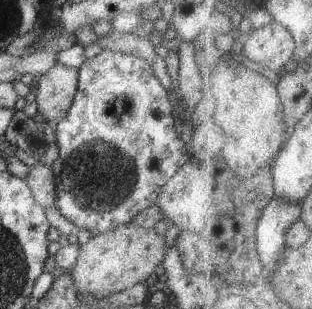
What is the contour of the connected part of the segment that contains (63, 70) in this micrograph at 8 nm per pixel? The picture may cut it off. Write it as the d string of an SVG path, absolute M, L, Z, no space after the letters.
M56 63L41 77L36 89L37 113L52 124L58 123L72 105L78 83L78 68Z

